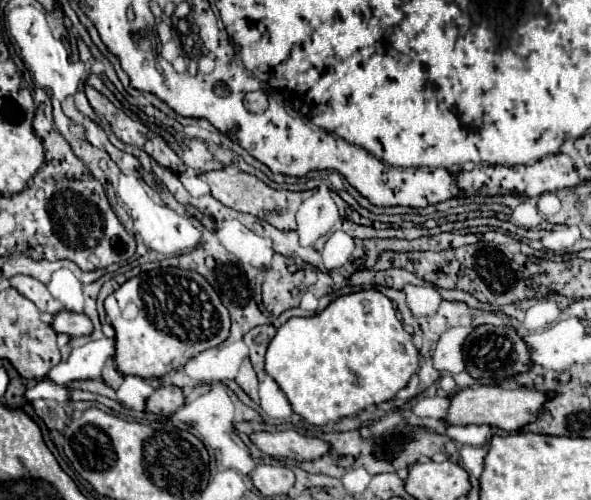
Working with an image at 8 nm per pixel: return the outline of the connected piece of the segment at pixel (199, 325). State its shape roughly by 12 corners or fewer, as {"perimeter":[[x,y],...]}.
{"perimeter":[[154,269],[108,295],[118,371],[180,369],[230,331],[200,273]]}

